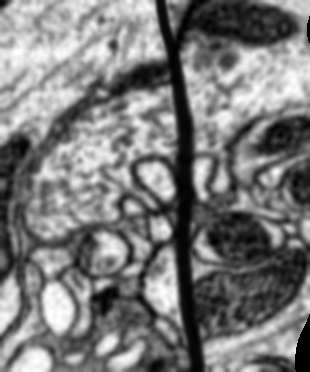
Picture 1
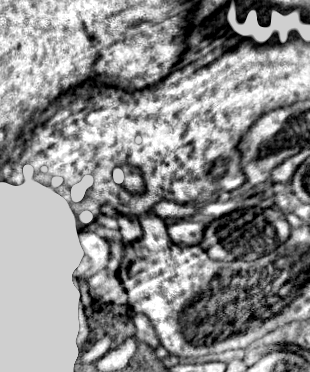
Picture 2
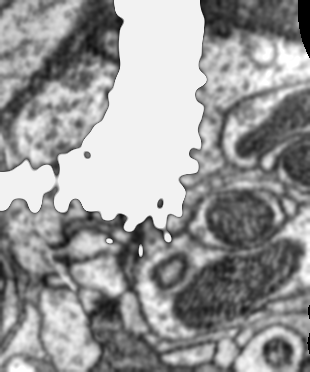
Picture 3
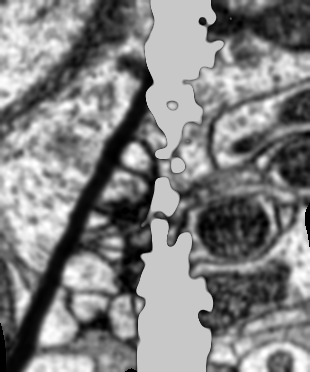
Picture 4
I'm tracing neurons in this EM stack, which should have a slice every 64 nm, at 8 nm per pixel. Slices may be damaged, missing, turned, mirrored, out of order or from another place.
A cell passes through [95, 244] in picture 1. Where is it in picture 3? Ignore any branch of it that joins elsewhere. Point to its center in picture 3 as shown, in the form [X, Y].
[87, 243]

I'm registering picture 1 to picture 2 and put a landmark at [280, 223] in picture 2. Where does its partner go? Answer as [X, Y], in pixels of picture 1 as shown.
[269, 230]

